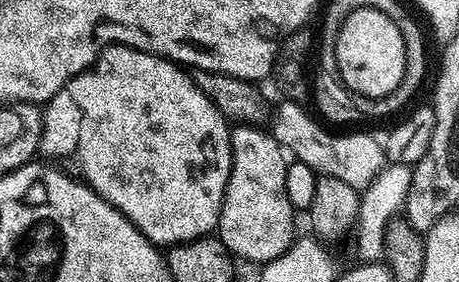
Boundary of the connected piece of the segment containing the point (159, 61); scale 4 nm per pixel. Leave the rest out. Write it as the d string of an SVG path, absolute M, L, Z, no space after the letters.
M107 46L101 51L100 58L92 68L84 70L82 74L63 84L59 93L44 103L40 153L50 154L53 158L70 158L81 169L80 177L85 185L90 186L100 198L110 202L124 218L131 220L131 224L135 224L135 228L139 228L139 232L143 232L143 236L147 236L147 240L154 246L168 248L177 246L180 242L190 242L212 235L216 231L233 163L230 129L230 123L219 108L199 90L192 77L178 63L171 62L168 58L160 58L158 54L132 50L130 46Z

